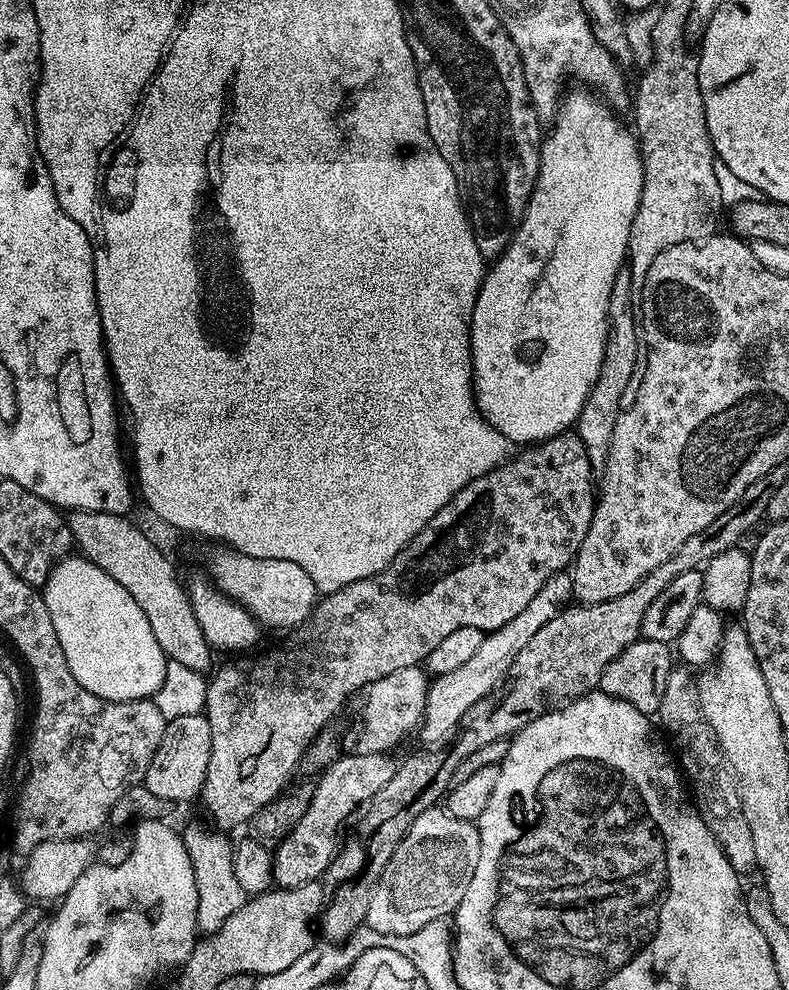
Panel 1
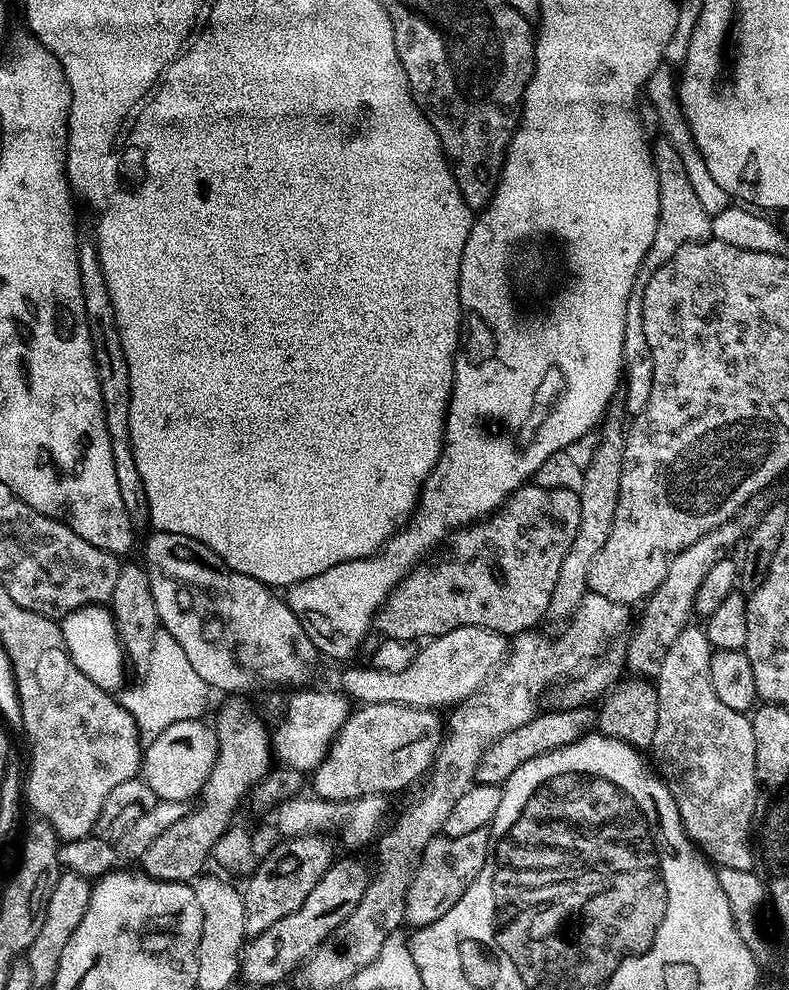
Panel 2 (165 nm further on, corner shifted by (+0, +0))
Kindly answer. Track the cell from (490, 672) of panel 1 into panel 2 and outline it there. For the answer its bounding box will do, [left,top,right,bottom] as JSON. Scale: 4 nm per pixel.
[311,704,442,800]

